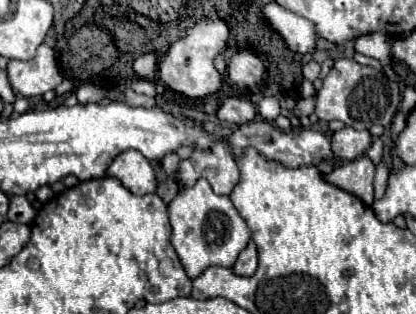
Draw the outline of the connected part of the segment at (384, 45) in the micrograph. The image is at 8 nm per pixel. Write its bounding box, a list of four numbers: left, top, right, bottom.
[355,33,399,79]

